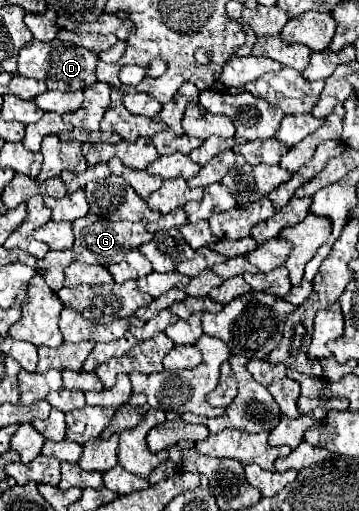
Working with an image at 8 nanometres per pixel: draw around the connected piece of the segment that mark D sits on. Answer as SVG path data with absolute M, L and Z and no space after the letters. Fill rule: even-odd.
M33 39L19 51L17 73L23 77L33 77L33 79L45 81L47 87L55 89L55 91L79 91L79 89L87 89L93 83L97 83L97 77L95 77L97 61L99 61L97 55L93 55L91 51L85 51L83 47L77 47L73 43L65 43L61 39L53 39L49 43Z

